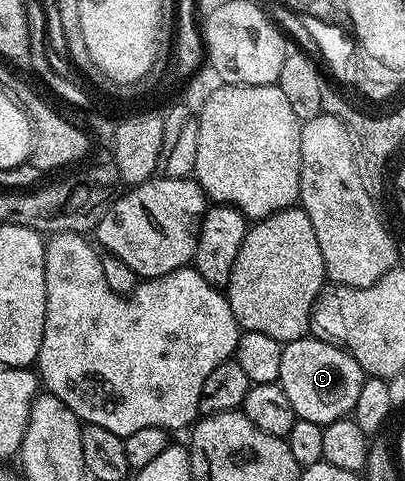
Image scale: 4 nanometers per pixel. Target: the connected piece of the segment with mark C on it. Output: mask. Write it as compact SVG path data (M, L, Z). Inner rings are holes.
M306 336L282 345L279 385L287 392L287 400L291 400L291 408L298 418L311 420L324 428L330 422L352 415L355 400L359 400L359 388L363 388L367 375L348 350L324 337L313 337Z

